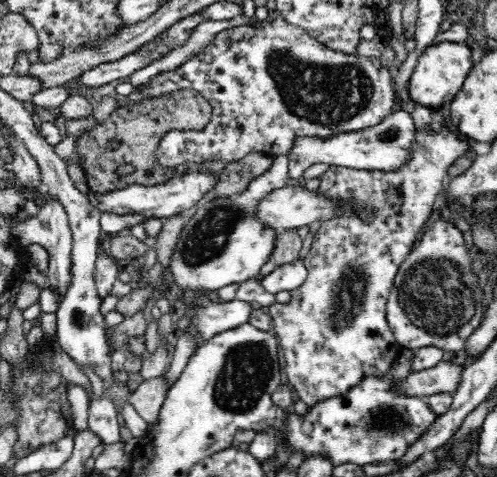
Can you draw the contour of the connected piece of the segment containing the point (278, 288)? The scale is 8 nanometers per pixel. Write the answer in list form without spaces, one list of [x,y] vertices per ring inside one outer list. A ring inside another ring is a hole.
[[[299,258],[294,260],[292,264],[284,264],[278,266],[271,274],[262,276],[260,283],[266,292],[270,294],[278,294],[284,290],[294,290],[306,283],[308,270],[304,262]]]

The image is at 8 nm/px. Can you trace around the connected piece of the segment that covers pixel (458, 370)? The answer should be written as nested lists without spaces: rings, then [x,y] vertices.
[[[448,356],[432,368],[414,371],[406,377],[399,390],[422,397],[440,393],[452,395],[462,380],[463,370],[464,366],[452,363]]]

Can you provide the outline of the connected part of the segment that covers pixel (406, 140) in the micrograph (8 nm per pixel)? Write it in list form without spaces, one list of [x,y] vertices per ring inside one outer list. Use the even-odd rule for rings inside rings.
[[[400,108],[385,116],[380,124],[367,129],[335,134],[332,137],[298,136],[298,138],[294,138],[292,148],[286,154],[289,164],[289,178],[300,179],[307,168],[319,162],[358,170],[398,170],[410,158],[410,144],[414,140],[414,132],[416,132],[416,125],[414,125],[410,113]]]

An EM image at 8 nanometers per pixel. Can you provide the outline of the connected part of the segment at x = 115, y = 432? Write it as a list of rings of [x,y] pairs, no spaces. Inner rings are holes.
[[[93,396],[89,402],[88,426],[103,440],[104,444],[120,443],[121,420],[114,408],[114,403],[108,398]]]

